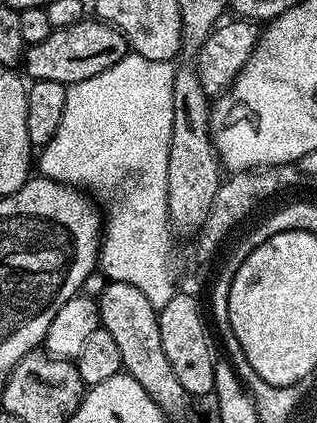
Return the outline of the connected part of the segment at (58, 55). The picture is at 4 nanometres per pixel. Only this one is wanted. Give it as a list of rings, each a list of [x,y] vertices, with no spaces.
[[[84,20],[69,28],[52,29],[41,44],[27,46],[21,59],[22,69],[27,69],[28,79],[57,80],[64,84],[89,80],[89,76],[97,76],[97,72],[105,72],[105,68],[113,68],[117,60],[129,53],[125,36],[117,28],[98,20]]]

